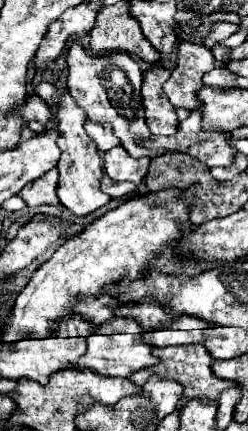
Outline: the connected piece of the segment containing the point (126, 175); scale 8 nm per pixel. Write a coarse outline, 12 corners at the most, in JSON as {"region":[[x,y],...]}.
{"region":[[121,145],[105,153],[113,181],[143,183],[149,159],[133,159]]}

